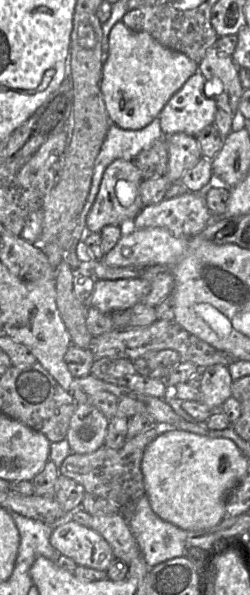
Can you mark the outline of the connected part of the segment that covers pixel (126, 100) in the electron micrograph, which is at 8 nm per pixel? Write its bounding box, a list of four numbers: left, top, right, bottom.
[101,21,198,130]

